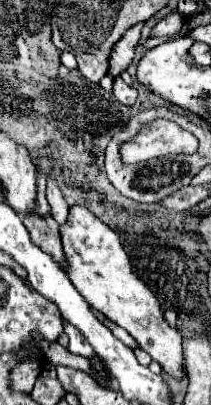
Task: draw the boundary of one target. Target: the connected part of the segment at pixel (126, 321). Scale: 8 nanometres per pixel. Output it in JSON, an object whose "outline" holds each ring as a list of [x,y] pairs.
{"outline":[[[71,206],[69,220],[59,228],[59,232],[63,240],[63,252],[69,262],[67,276],[79,294],[89,302],[93,310],[105,314],[105,318],[125,328],[137,340],[137,344],[163,366],[163,370],[179,378],[183,368],[181,332],[165,322],[155,294],[143,280],[133,274],[129,256],[125,254],[119,236],[85,206]]]}

